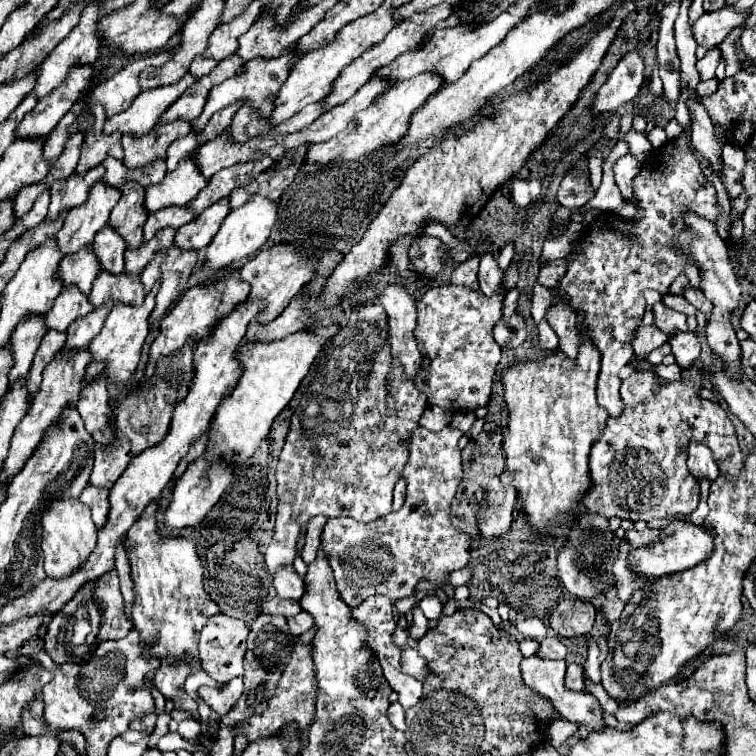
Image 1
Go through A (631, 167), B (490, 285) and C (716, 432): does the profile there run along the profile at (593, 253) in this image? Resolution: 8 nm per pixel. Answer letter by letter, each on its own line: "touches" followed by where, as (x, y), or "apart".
A: touches (631, 183)
B: apart
C: touches (621, 401)

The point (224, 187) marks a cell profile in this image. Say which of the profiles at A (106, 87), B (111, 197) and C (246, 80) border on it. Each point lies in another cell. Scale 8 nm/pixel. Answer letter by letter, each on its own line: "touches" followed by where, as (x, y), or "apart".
A: apart
B: apart
C: apart

